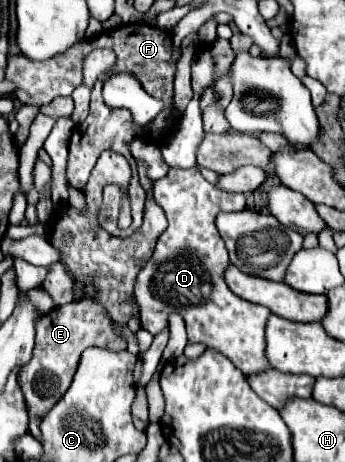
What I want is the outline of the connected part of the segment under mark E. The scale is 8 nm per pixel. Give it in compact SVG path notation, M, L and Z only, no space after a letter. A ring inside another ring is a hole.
M80 299L70 305L52 309L38 321L34 359L22 367L18 377L30 417L32 415L42 417L42 413L46 413L54 405L54 401L58 401L68 391L80 355L88 347L106 347L110 351L126 349L126 339L114 329L110 315L100 303L90 299Z

